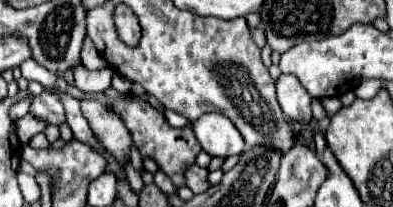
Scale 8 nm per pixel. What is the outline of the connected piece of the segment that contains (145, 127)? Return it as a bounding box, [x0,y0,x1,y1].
[105,88,201,186]

